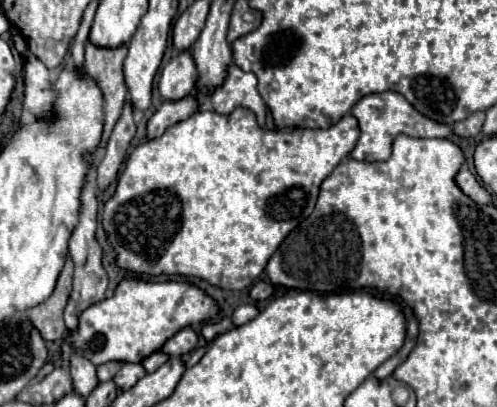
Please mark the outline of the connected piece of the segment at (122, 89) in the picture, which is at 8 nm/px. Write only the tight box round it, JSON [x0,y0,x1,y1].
[84,43,128,149]

